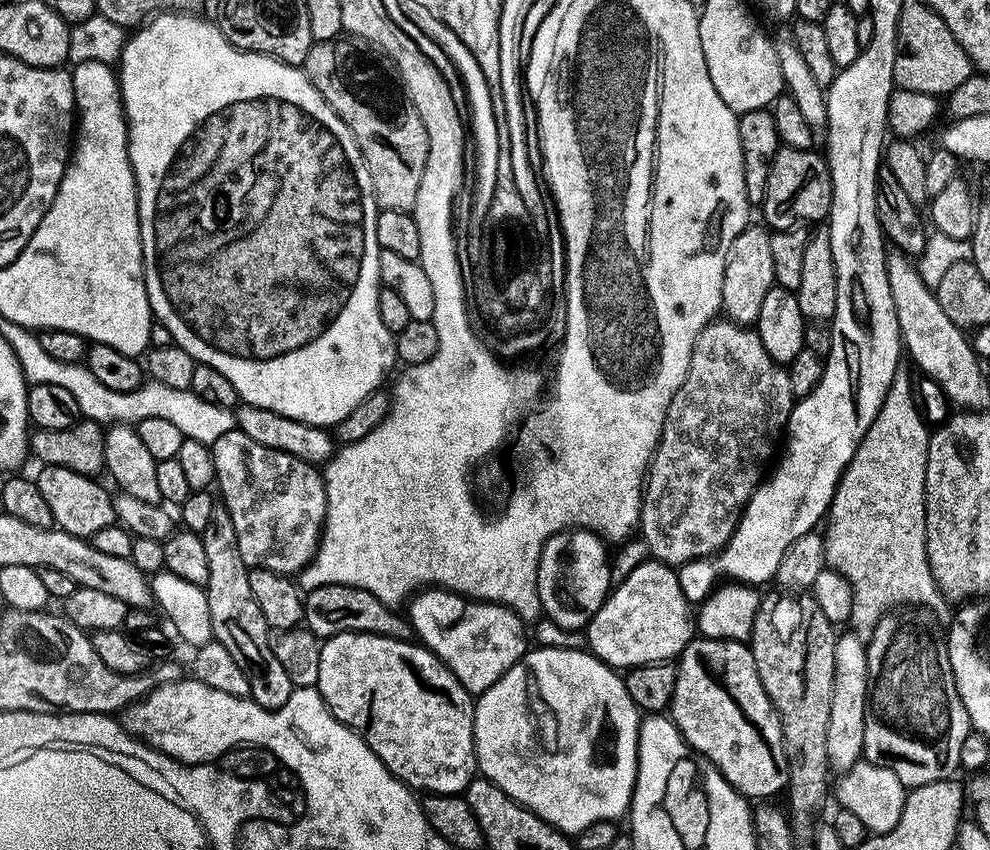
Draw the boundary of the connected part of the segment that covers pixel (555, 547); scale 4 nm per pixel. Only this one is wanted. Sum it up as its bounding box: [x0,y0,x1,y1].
[537,528,614,631]

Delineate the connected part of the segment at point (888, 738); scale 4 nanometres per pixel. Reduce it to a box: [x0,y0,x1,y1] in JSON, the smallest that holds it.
[863,606,973,790]

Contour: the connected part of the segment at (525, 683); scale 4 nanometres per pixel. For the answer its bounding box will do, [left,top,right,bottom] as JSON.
[474,647,641,834]

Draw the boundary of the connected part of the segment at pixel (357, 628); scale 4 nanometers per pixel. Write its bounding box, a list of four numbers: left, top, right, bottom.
[303,584,413,640]

